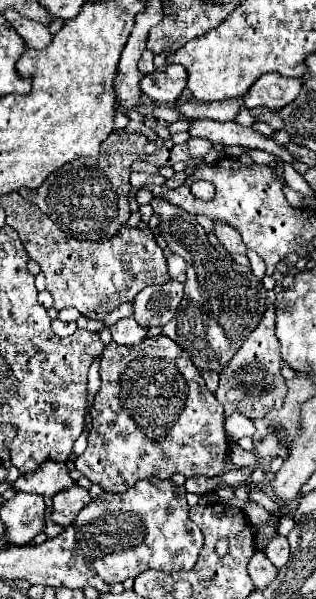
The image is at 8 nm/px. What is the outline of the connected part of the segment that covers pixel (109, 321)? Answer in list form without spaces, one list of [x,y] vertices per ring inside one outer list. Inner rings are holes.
[[[128,302],[128,304],[122,304],[122,306],[118,306],[114,312],[110,312],[110,316],[106,316],[106,326],[112,326],[118,318],[126,318],[126,316],[132,316],[132,312],[134,312],[134,304],[132,302]]]

